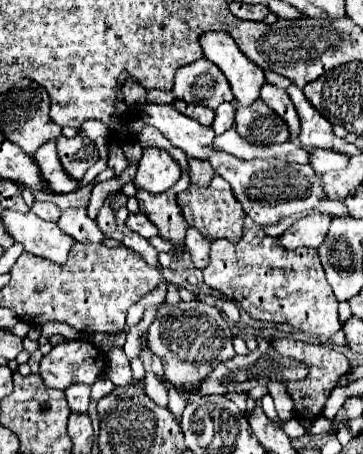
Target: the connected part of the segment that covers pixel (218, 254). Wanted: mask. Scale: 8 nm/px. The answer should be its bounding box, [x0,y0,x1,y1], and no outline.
[202,225,342,337]

